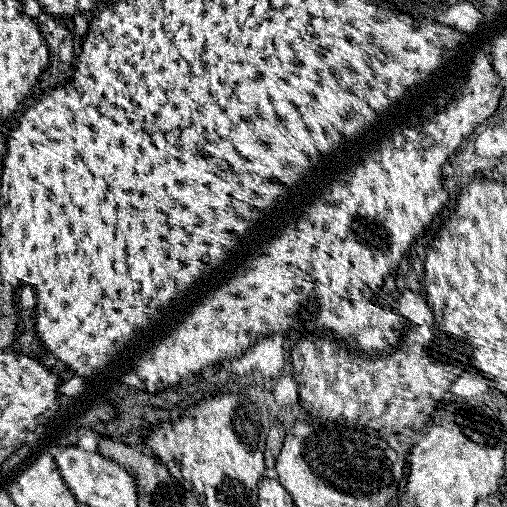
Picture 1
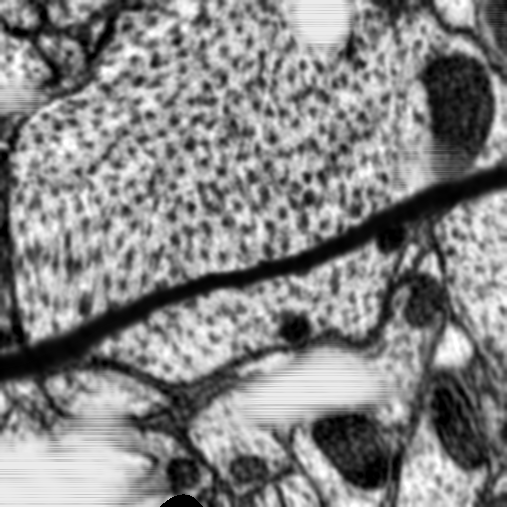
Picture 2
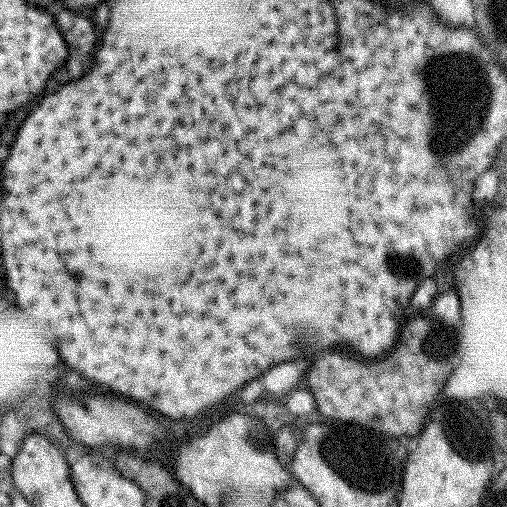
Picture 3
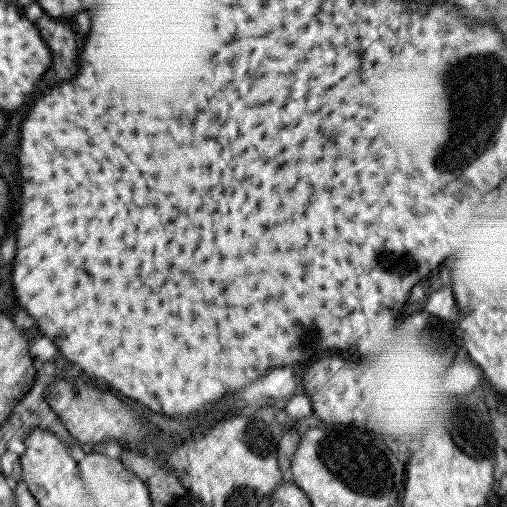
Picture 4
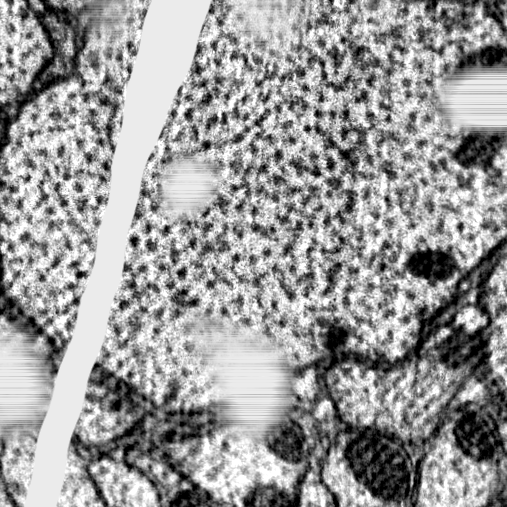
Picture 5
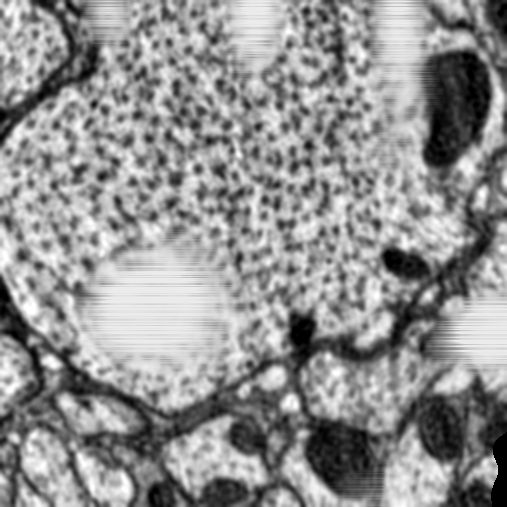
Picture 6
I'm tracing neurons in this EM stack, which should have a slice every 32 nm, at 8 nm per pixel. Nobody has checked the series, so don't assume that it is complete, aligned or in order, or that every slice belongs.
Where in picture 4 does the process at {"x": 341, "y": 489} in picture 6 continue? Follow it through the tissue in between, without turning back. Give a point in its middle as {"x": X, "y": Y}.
{"x": 348, "y": 474}

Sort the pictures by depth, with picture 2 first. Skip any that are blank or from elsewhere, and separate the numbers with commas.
2, 3, 6, 4, 1, 5

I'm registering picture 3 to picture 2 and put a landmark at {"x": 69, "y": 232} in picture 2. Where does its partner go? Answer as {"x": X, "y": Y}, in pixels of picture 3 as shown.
{"x": 56, "y": 234}

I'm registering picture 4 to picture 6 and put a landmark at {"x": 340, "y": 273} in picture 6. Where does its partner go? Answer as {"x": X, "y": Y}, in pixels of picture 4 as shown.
{"x": 335, "y": 280}

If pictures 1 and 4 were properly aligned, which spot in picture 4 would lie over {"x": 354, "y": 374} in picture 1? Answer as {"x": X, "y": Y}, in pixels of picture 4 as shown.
{"x": 359, "y": 381}

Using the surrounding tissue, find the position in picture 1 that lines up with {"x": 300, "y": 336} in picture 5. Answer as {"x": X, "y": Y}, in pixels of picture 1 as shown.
{"x": 274, "y": 299}

